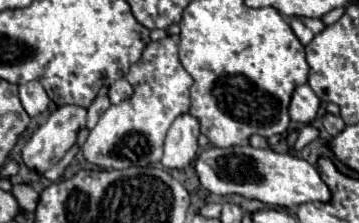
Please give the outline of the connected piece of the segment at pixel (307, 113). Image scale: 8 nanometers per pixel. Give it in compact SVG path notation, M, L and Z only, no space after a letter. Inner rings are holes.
M303 84L303 86L297 86L293 92L289 116L293 122L311 124L317 118L319 106L321 106L321 100L315 96L315 92L307 84Z

